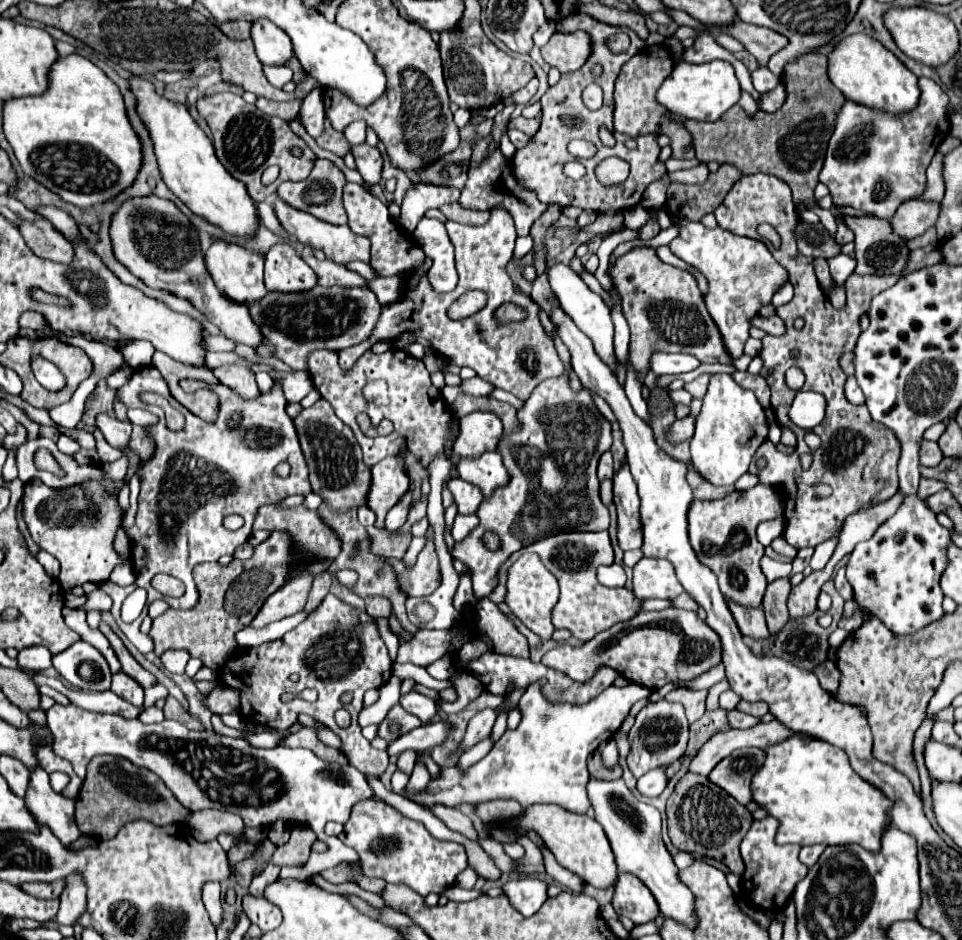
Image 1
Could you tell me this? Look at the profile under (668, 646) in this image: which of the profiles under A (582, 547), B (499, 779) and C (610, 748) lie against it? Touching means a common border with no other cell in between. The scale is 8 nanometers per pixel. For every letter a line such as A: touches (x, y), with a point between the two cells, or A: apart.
A: touches (609, 628)
B: touches (641, 685)
C: apart

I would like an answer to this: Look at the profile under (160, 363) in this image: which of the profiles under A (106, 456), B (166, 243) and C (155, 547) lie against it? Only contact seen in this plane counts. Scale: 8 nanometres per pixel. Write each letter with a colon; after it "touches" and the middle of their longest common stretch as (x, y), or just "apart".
A: apart
B: apart
C: touches (160, 373)

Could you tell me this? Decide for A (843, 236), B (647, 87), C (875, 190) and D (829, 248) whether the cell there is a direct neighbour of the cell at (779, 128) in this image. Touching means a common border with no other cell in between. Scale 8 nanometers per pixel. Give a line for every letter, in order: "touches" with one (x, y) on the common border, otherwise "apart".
A: touches (836, 223)
B: touches (690, 134)
C: touches (830, 139)
D: touches (826, 229)

